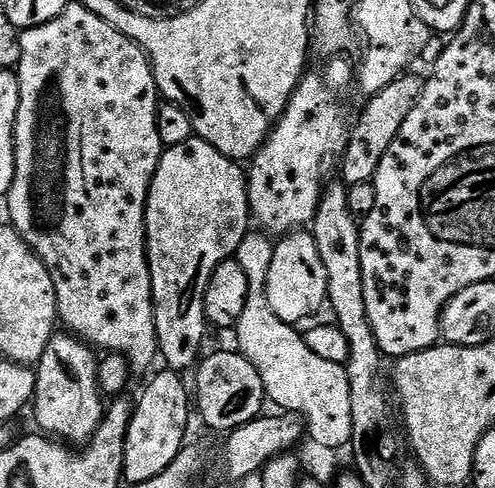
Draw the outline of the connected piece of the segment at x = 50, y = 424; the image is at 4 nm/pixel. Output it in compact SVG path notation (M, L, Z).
M68 331L54 332L53 338L47 343L47 351L43 351L40 361L35 366L37 391L31 402L31 413L33 409L33 417L37 420L37 425L41 428L38 430L42 434L73 447L84 446L85 442L93 438L99 423L105 418L107 408L106 402L97 388L98 360L98 354L80 337Z

